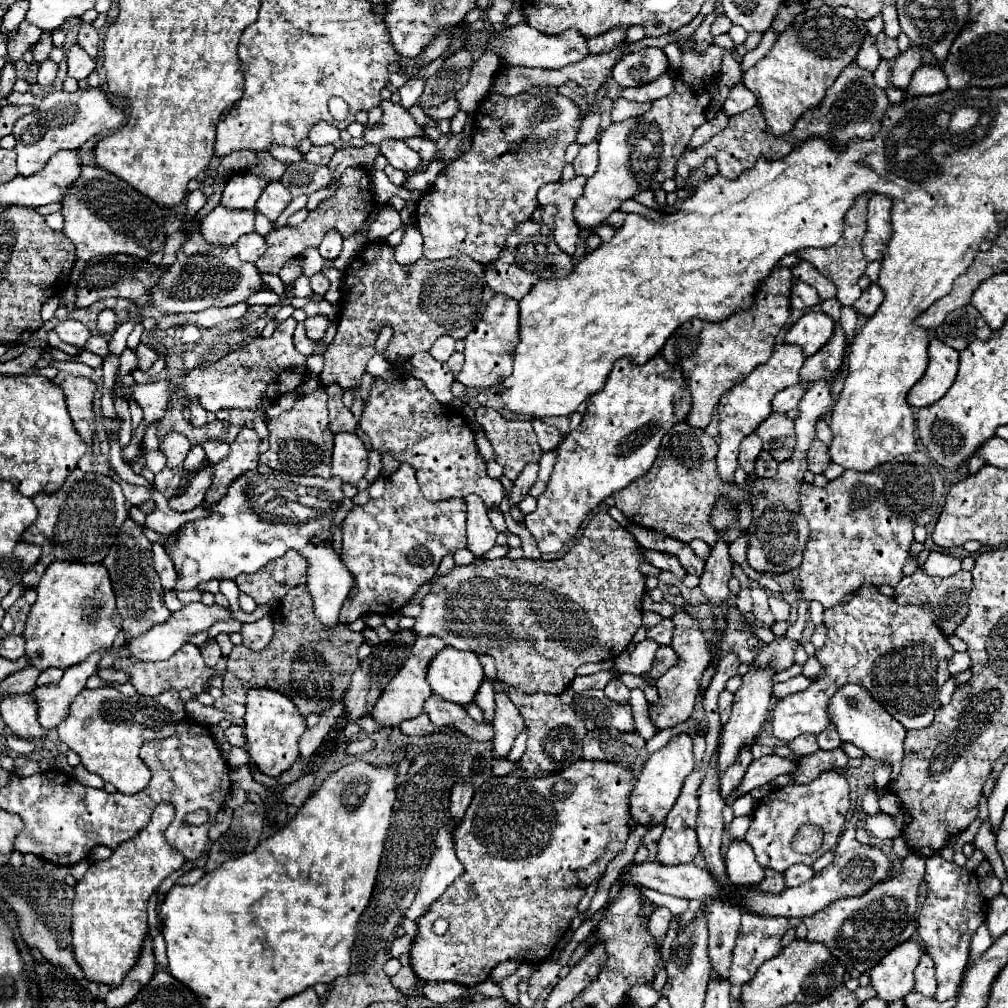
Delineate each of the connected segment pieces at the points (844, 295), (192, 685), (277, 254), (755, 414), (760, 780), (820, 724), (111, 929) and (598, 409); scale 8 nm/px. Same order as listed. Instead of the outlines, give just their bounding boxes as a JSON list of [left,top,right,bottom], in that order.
[[795,192,869,306],[111,644,229,696],[255,168,375,274],[717,344,805,484],[727,754,799,804],[771,584,955,742],[71,804,185,986],[525,356,691,552]]

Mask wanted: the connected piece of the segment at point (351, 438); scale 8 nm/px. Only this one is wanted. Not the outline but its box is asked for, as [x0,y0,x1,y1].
[331,434,367,484]

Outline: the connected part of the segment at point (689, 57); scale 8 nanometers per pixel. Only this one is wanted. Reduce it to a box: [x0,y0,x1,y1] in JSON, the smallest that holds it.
[573,46,723,230]

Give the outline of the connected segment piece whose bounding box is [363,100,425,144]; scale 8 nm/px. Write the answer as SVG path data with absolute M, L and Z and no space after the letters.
M381 100L379 108L383 110L381 120L371 128L363 132L363 138L369 144L381 144L383 140L407 140L421 136L425 138L425 128L419 126L413 116L399 104L391 104L389 100Z

